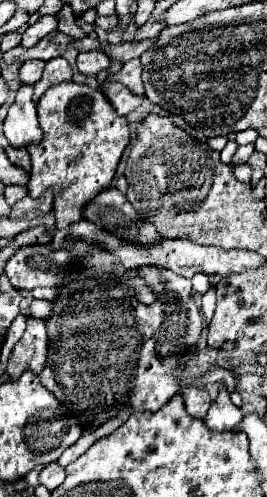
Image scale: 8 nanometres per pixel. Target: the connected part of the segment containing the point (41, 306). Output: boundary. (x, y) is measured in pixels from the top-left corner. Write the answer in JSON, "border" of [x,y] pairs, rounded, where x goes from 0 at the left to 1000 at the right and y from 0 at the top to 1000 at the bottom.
{"border":[[[124,604],[109,624],[124,640],[176,640],[191,632],[191,612],[176,604]]]}

